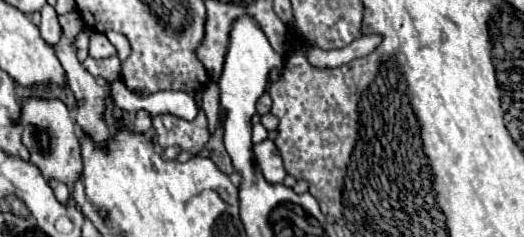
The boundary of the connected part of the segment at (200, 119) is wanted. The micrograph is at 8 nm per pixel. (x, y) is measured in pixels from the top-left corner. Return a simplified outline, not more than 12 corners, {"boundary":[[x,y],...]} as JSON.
{"boundary":[[154,118],[161,147],[181,145],[197,155],[205,147],[207,119]]}

